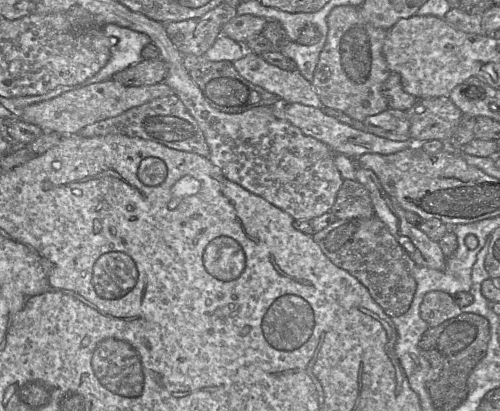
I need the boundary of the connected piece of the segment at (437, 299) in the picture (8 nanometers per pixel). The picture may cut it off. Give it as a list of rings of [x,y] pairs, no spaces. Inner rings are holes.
[[[430,291],[425,294],[420,305],[420,316],[429,328],[459,316],[461,308],[454,302],[452,295],[443,291]]]

